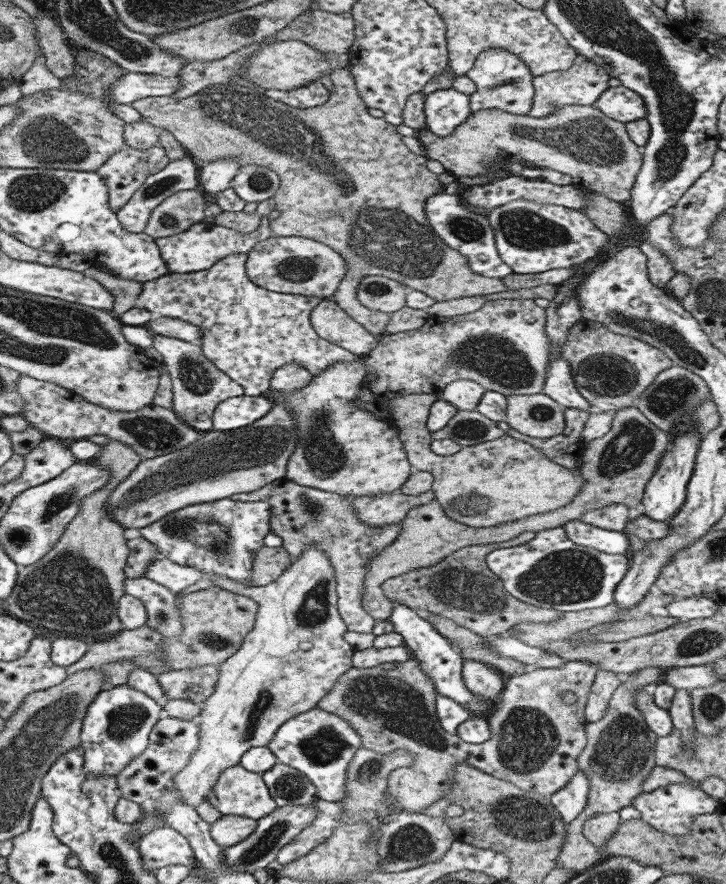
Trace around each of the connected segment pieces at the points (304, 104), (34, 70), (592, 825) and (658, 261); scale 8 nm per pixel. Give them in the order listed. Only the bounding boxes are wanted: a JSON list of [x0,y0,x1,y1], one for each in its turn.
[[264,80,330,109],[18,42,67,96],[582,813,622,860],[637,239,677,289]]

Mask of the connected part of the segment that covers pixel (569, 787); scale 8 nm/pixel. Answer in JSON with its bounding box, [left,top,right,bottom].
[548,770,589,824]

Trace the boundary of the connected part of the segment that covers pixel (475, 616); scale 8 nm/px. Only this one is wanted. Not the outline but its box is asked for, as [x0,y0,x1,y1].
[381,542,563,638]

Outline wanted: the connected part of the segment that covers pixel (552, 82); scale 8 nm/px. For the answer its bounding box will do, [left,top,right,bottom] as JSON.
[526,54,611,118]

